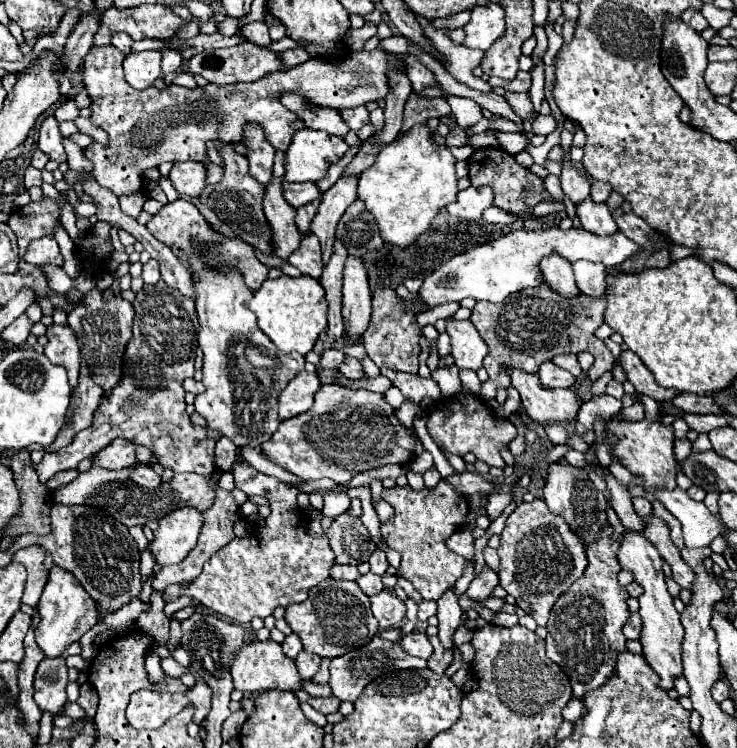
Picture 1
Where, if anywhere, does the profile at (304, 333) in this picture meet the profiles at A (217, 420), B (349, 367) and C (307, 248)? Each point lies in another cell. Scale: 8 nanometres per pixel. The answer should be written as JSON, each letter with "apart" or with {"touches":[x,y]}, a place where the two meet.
{"A":{"touches":[266,334]},"B":"apart","C":{"touches":[310,276]}}

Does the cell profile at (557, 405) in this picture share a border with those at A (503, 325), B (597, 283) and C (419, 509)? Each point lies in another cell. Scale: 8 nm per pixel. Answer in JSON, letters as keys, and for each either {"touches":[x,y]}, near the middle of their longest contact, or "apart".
{"A":{"touches":[517,368]},"B":"apart","C":"apart"}

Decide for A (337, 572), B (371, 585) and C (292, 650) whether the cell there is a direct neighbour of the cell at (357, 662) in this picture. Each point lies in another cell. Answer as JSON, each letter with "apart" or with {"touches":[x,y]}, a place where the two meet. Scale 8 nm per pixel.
{"A":"apart","B":"apart","C":"apart"}

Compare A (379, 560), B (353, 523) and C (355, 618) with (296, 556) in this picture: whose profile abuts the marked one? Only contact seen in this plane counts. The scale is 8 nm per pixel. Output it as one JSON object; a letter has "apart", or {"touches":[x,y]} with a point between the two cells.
{"A":"apart","B":{"touches":[330,548]},"C":{"touches":[307,593]}}

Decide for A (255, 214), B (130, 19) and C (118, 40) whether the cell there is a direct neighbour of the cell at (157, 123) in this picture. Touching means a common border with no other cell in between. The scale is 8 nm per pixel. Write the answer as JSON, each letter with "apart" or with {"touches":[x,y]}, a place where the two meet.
{"A":{"touches":[223,140]},"B":{"touches":[102,45]},"C":{"touches":[118,48]}}

